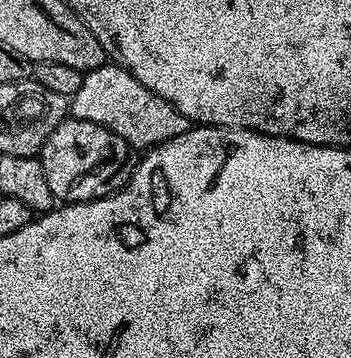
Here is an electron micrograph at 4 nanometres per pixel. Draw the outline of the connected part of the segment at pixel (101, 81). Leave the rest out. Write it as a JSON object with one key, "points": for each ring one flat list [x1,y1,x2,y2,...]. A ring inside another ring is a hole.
{"points":[[104,62,100,68,83,73,83,81,77,94,69,98,69,112,74,119,88,120,113,134,125,138,125,142,136,150,150,150,159,144,185,134,193,126,165,98,153,94,133,74,129,74,121,65],[143,148,143,149,142,149]]}

